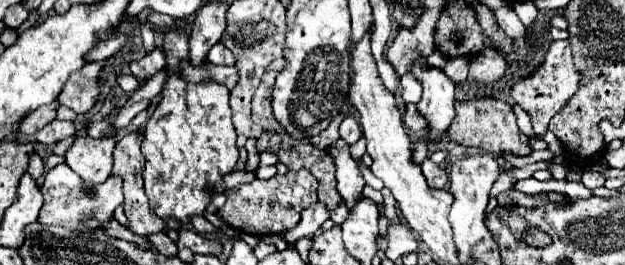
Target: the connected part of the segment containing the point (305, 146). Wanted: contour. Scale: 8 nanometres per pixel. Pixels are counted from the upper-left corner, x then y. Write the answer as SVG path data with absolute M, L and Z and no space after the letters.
M281 135L281 147L277 149L277 155L281 163L285 163L289 169L299 171L307 169L311 175L319 181L319 201L327 205L327 209L335 209L341 201L337 189L335 189L335 165L327 151L315 149L309 139L305 141L289 141L289 137Z

